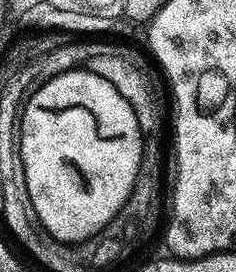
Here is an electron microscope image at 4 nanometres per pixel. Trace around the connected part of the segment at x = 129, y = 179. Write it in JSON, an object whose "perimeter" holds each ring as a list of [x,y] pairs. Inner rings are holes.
{"perimeter":[[[85,68],[66,71],[28,97],[20,122],[26,186],[46,232],[75,244],[106,229],[131,196],[144,152],[145,136],[121,92]]]}

